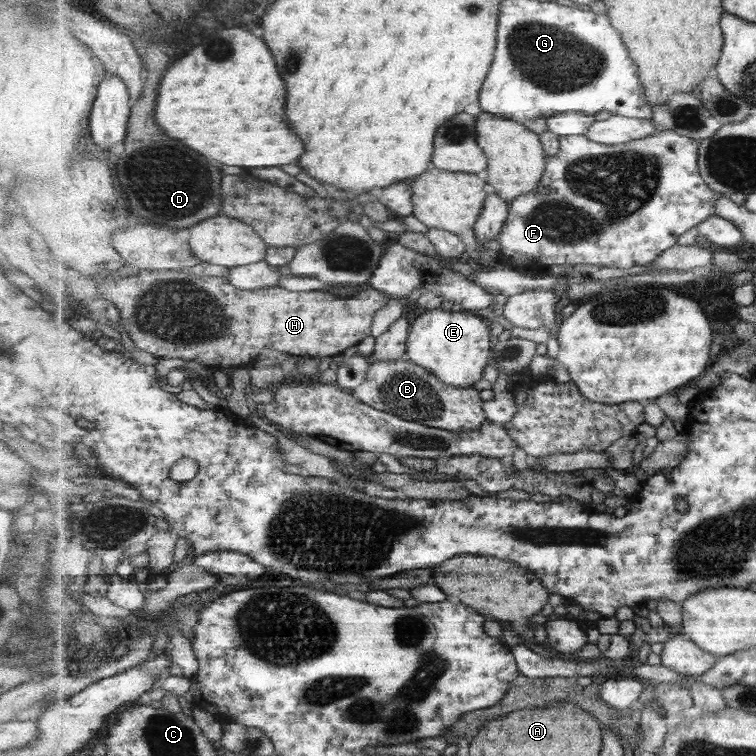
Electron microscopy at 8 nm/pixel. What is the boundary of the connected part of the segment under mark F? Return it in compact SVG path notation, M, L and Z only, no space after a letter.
M667 129L644 139L632 140L620 145L607 146L595 142L585 135L559 136L559 151L557 155L548 155L548 163L545 175L541 179L538 190L529 195L521 195L511 201L510 215L503 227L503 232L497 237L500 244L499 253L504 266L513 269L525 268L529 273L546 271L553 264L593 264L595 266L606 266L609 268L633 268L633 266L647 266L661 257L663 252L673 248L679 242L679 236L689 232L691 228L704 223L710 216L717 214L717 199L721 199L722 192L713 190L700 173L699 143L700 140L686 137L681 133Z

